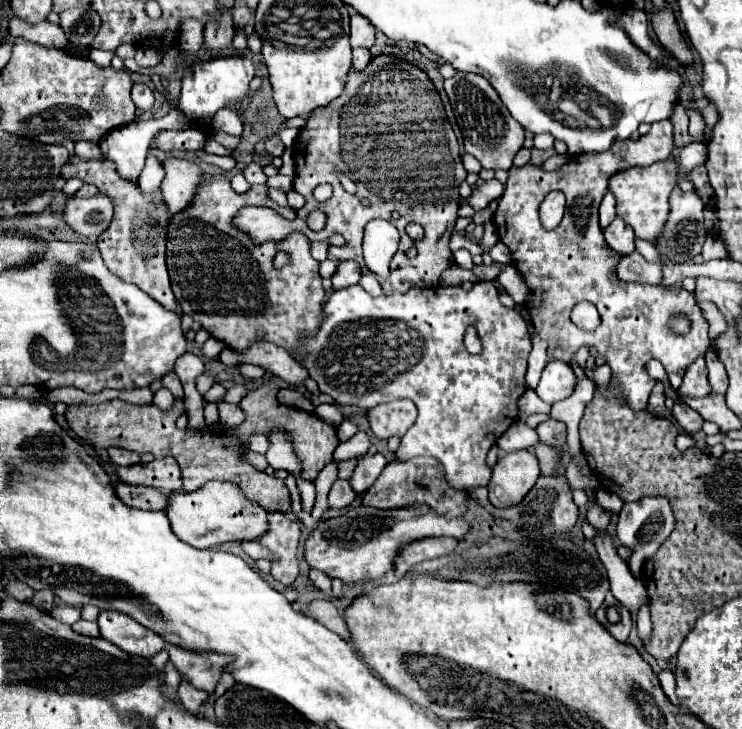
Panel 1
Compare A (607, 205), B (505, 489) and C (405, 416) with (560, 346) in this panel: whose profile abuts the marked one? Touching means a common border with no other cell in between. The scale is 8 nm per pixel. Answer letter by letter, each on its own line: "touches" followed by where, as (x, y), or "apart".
A: touches (599, 208)
B: apart
C: apart

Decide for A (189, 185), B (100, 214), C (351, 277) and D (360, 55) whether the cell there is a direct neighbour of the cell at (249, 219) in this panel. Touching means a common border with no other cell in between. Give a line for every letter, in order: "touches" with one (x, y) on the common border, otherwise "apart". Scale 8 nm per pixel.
A: apart
B: apart
C: touches (352, 260)
D: touches (364, 69)

